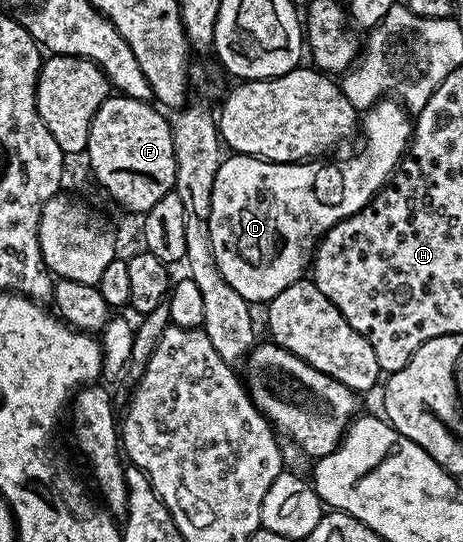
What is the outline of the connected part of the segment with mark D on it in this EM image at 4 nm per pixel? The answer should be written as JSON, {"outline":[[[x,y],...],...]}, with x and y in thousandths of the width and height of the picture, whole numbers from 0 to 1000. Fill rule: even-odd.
{"outline":[[[829,179],[801,197],[799,203],[782,214],[780,249],[784,242],[784,273],[769,286],[758,286],[749,301],[732,293],[726,301],[698,301],[706,297],[657,297],[652,301],[585,301],[579,293],[562,293],[546,286],[492,284],[475,301],[469,312],[469,334],[460,334],[460,363],[456,365],[456,391],[451,393],[451,430],[456,432],[456,450],[460,452],[460,474],[469,482],[469,496],[477,496],[477,511],[521,541],[536,559],[544,563],[575,563],[583,559],[598,541],[607,541],[629,522],[644,522],[657,513],[654,498],[665,498],[680,469],[680,458],[689,454],[691,441],[706,432],[719,415],[728,415],[741,404],[752,404],[762,393],[771,393],[797,369],[812,360],[825,345],[836,343],[847,323],[853,321],[853,310],[862,306],[862,295],[879,282],[881,269],[892,247],[892,220],[881,203],[862,186],[844,179]]]}

